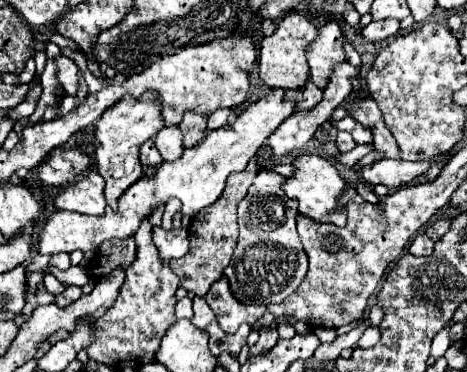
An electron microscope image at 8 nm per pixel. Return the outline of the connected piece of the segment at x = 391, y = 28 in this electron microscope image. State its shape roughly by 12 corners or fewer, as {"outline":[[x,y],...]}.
{"outline":[[399,20],[371,22],[361,34],[379,42],[399,32]]}

